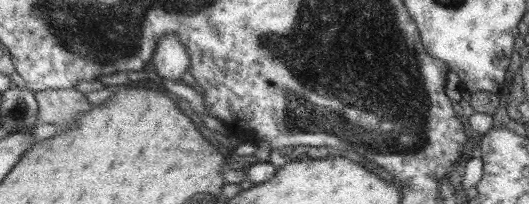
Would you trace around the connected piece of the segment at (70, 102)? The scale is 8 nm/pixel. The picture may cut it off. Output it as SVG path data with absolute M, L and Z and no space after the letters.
M62 88L57 90L42 90L33 94L38 107L38 122L50 123L60 129L70 129L74 122L76 122L76 115L86 111L90 105L84 98L83 93L72 88Z

